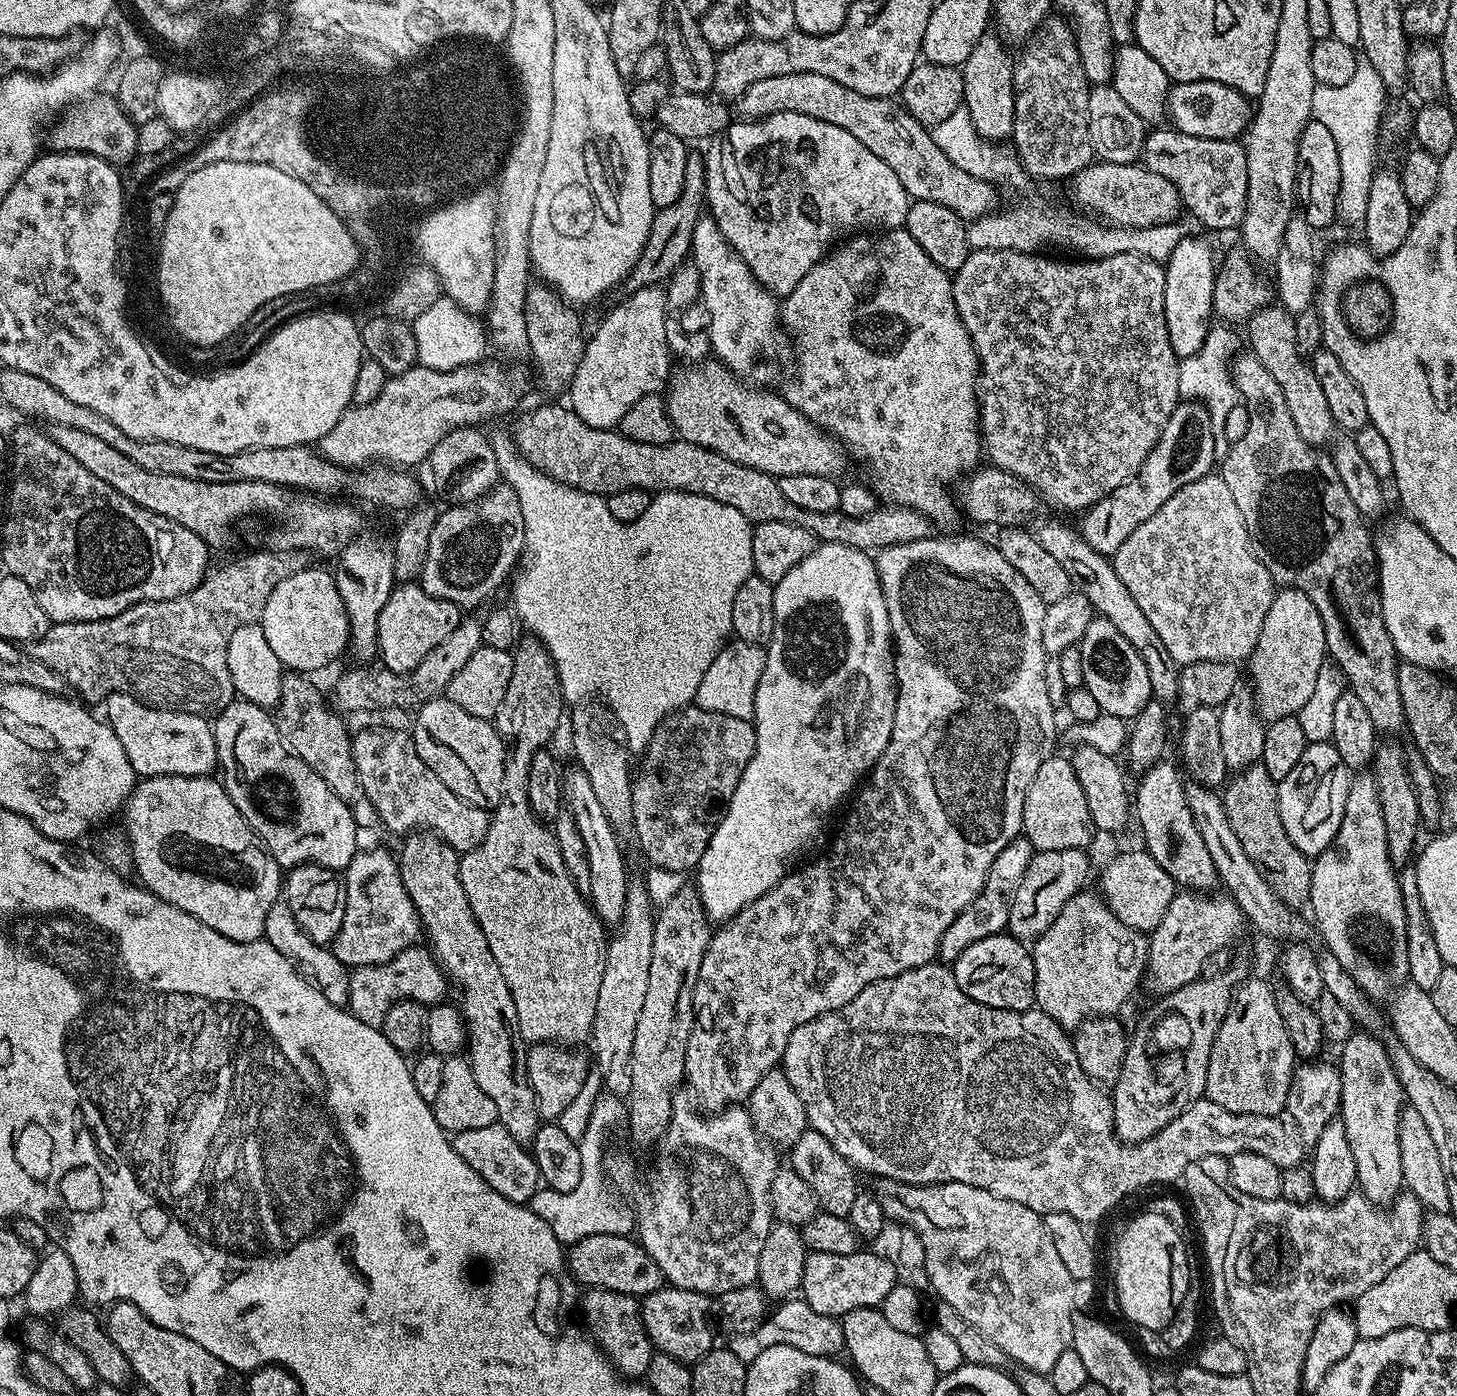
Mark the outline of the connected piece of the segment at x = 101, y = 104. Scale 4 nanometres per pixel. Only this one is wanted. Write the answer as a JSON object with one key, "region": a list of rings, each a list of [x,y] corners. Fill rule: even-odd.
{"region":[[[100,95],[85,96],[59,113],[58,119],[51,125],[52,133],[49,136],[47,133],[47,147],[54,152],[85,152],[102,158],[108,164],[127,165],[137,155],[138,125],[126,114],[115,95]]]}

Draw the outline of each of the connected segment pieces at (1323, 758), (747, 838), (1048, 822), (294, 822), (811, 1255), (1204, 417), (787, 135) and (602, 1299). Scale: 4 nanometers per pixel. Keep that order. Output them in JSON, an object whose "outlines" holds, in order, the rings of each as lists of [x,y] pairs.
{"outlines":[[[[1330,742],[1323,744],[1309,744],[1308,749],[1298,758],[1298,766],[1286,774],[1284,780],[1279,781],[1280,817],[1282,826],[1286,826],[1286,834],[1290,834],[1290,842],[1302,850],[1302,854],[1315,858],[1330,846],[1330,842],[1338,834],[1338,826],[1342,822],[1344,813],[1344,794],[1350,783],[1350,769],[1338,758],[1338,750]]],[[[821,543],[782,582],[774,585],[774,626],[772,635],[766,641],[765,668],[761,680],[757,684],[754,698],[754,727],[756,729],[756,749],[751,762],[746,766],[742,778],[732,795],[732,801],[724,809],[720,824],[710,838],[708,848],[702,854],[698,867],[695,869],[695,887],[700,894],[700,905],[704,907],[704,915],[712,922],[723,922],[741,912],[750,902],[754,902],[766,890],[775,886],[783,876],[797,863],[796,855],[804,852],[819,838],[820,828],[824,824],[824,816],[828,816],[840,804],[843,796],[851,797],[854,789],[867,777],[878,762],[882,750],[886,750],[886,742],[890,742],[890,734],[894,726],[894,710],[896,709],[896,657],[890,630],[890,618],[886,614],[886,598],[882,594],[880,579],[876,573],[875,559],[867,552],[841,544]]],[[[1067,755],[1047,756],[1042,762],[1042,766],[1038,766],[1038,774],[1034,774],[1034,782],[1030,782],[1030,790],[1026,790],[1022,834],[1032,843],[1036,852],[1087,849],[1089,847],[1088,843],[1091,842],[1092,836],[1094,837],[1090,806],[1086,806],[1086,794],[1082,794],[1082,786],[1078,783],[1078,777],[1074,775],[1074,766]]],[[[233,699],[226,710],[214,717],[212,733],[216,743],[216,759],[228,797],[238,806],[238,814],[256,831],[268,849],[269,856],[281,869],[291,870],[297,864],[320,864],[323,868],[343,870],[357,854],[358,829],[349,801],[338,798],[322,778],[306,762],[299,760],[284,744],[273,713],[249,700]]],[[[865,1250],[852,1254],[808,1252],[804,1257],[804,1273],[799,1286],[802,1299],[810,1306],[810,1310],[837,1318],[842,1318],[850,1310],[875,1308],[898,1282],[897,1265],[889,1257],[888,1260],[876,1252]]],[[[1181,402],[1170,414],[1166,426],[1160,435],[1160,441],[1150,450],[1142,470],[1134,478],[1122,482],[1118,490],[1106,494],[1097,504],[1092,505],[1083,513],[1084,521],[1078,525],[1078,531],[1088,545],[1090,545],[1098,554],[1112,558],[1116,551],[1182,486],[1190,486],[1190,482],[1198,482],[1198,478],[1209,475],[1213,471],[1216,460],[1216,444],[1218,437],[1210,426],[1210,414],[1204,409],[1203,404],[1199,402]]],[[[774,114],[763,120],[732,122],[726,138],[728,148],[706,156],[706,204],[726,242],[746,262],[759,284],[775,297],[788,296],[806,278],[811,268],[824,259],[831,240],[839,241],[861,230],[904,227],[910,197],[898,182],[898,174],[842,126],[818,122],[818,118],[806,118],[806,114]]],[[[588,1288],[579,1297],[578,1308],[584,1311],[583,1327],[592,1341],[607,1356],[612,1367],[625,1378],[640,1378],[650,1366],[653,1354],[652,1343],[642,1326],[640,1317],[640,1300],[630,1294],[622,1294],[618,1290],[605,1288]]]]}

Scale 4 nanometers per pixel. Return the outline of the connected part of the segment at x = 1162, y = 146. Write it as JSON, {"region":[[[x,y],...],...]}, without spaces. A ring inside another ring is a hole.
{"region":[[[1160,126],[1145,135],[1142,163],[1178,190],[1187,215],[1189,212],[1198,223],[1224,232],[1227,228],[1239,229],[1244,221],[1248,170],[1244,146],[1239,139],[1194,138],[1171,127]]]}

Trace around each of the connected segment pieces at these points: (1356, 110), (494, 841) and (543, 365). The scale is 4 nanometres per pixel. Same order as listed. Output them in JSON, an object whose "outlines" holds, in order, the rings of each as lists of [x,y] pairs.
{"outlines":[[[[1361,59],[1357,63],[1354,75],[1350,77],[1350,82],[1346,82],[1346,86],[1338,86],[1337,88],[1318,86],[1314,90],[1312,115],[1315,120],[1322,122],[1322,126],[1326,126],[1326,130],[1330,130],[1330,135],[1333,136],[1334,143],[1338,146],[1338,163],[1342,170],[1342,186],[1338,190],[1336,219],[1341,225],[1344,223],[1360,226],[1363,225],[1366,218],[1366,202],[1370,199],[1370,182],[1374,171],[1372,162],[1376,158],[1376,139],[1382,136],[1382,119],[1386,110],[1384,95],[1386,95],[1386,89],[1382,78],[1378,78],[1378,70],[1374,70],[1374,66],[1365,59]]],[[[521,639],[514,649],[510,686],[506,686],[502,706],[494,717],[495,726],[506,745],[502,798],[498,806],[491,809],[486,838],[474,851],[461,855],[460,881],[462,890],[466,890],[470,910],[482,934],[486,934],[490,954],[494,954],[494,962],[498,962],[498,970],[502,970],[502,978],[506,978],[506,986],[514,998],[520,1037],[529,1045],[580,1046],[576,1044],[583,1040],[585,1043],[592,1035],[598,989],[602,987],[602,974],[606,970],[609,937],[604,936],[605,925],[593,912],[591,903],[570,878],[555,831],[537,818],[534,810],[530,810],[530,798],[526,798],[530,758],[534,758],[536,751],[549,743],[547,740],[555,734],[564,708],[566,712],[560,680],[548,651],[539,639],[528,639],[532,640]]],[[[543,282],[529,283],[526,294],[527,351],[532,352],[532,360],[536,363],[536,372],[541,382],[552,392],[559,388],[560,391],[567,389],[584,353],[586,332],[580,329],[580,316],[576,312],[579,311],[555,288]]]]}

